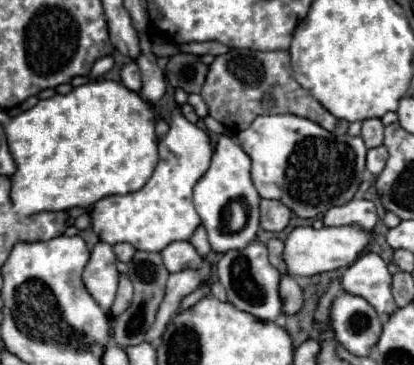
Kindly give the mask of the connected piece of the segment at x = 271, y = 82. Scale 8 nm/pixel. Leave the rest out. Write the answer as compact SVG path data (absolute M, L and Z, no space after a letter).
M231 49L225 55L215 57L209 65L209 75L201 91L209 105L209 115L223 123L227 129L247 129L257 115L297 115L305 117L323 129L345 135L349 123L333 117L317 99L313 99L293 77L289 51L249 51Z

